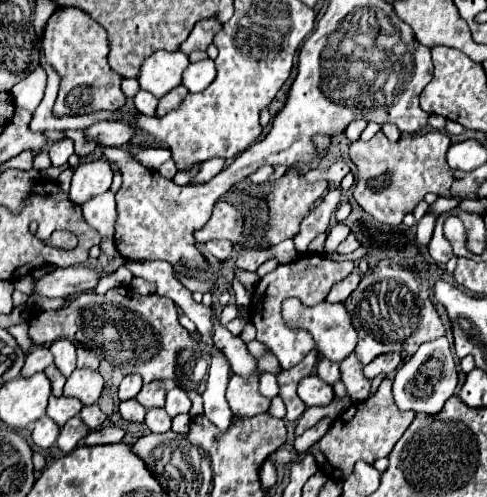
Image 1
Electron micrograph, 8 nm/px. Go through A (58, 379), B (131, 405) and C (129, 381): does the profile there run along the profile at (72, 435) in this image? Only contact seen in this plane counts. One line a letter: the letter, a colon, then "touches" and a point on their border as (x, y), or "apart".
A: apart
B: apart
C: apart

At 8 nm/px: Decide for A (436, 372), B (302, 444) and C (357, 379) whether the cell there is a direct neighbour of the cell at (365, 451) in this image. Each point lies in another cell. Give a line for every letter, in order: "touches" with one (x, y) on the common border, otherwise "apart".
A: touches (395, 401)
B: touches (321, 437)
C: touches (361, 401)

